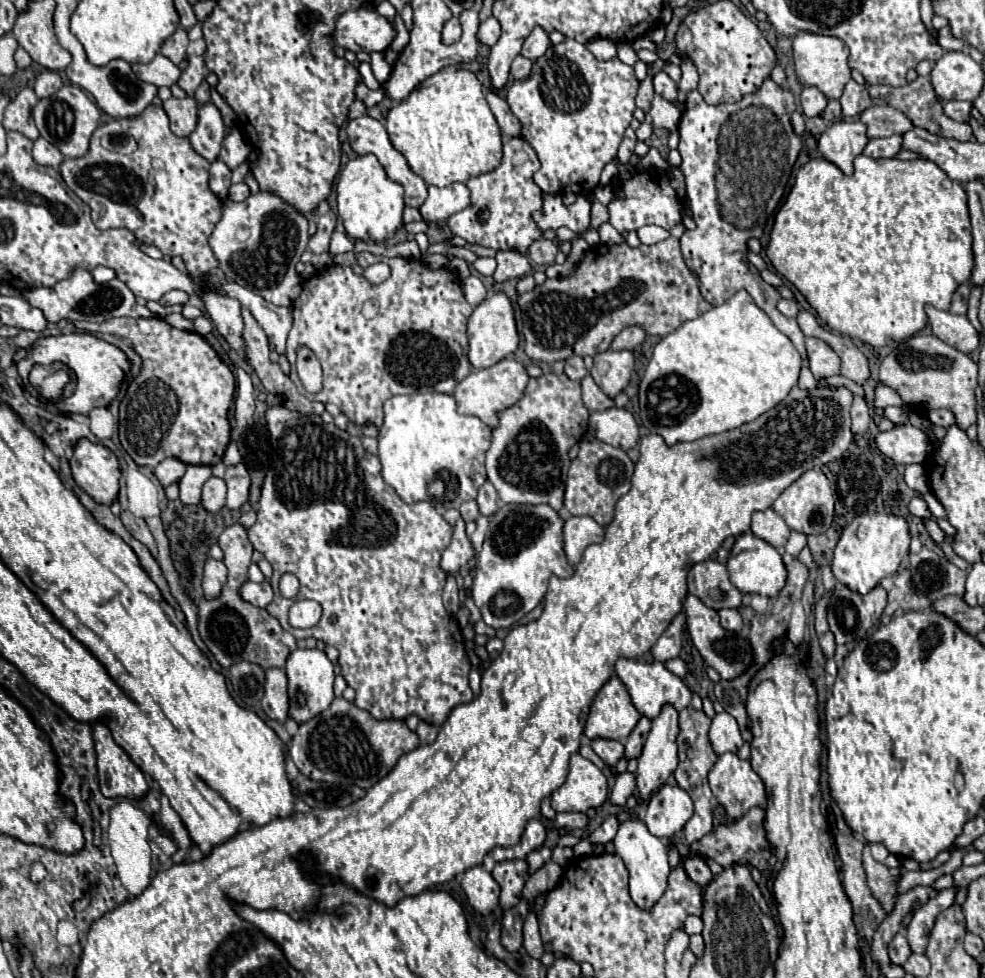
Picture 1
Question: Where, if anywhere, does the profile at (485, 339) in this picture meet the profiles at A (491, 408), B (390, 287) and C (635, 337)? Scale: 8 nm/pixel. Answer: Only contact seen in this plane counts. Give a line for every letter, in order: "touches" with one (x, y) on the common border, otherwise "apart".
A: touches (494, 364)
B: touches (467, 340)
C: apart

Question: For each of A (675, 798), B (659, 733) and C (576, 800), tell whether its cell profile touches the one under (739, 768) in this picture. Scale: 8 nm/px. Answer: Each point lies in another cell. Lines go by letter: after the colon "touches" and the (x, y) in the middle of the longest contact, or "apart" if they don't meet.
A: apart
B: apart
C: apart

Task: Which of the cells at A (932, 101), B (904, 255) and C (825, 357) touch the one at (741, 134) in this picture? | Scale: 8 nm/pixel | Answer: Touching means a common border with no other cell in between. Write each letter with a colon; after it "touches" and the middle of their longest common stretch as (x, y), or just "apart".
A: apart
B: touches (781, 203)
C: touches (811, 371)

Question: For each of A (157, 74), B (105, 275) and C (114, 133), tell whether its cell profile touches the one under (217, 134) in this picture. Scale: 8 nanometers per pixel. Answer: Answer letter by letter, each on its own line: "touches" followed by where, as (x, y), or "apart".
A: apart
B: apart
C: touches (196, 151)

